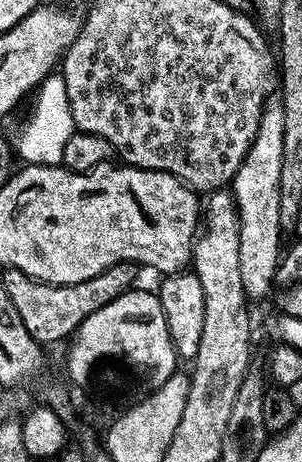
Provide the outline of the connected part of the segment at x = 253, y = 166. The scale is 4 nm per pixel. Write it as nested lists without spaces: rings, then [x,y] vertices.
[[[269,103],[264,109],[264,115],[260,118],[260,126],[258,128],[258,134],[254,138],[254,142],[250,146],[250,150],[246,154],[246,158],[242,162],[242,166],[236,171],[236,176],[232,180],[230,185],[231,195],[236,201],[236,213],[240,216],[240,233],[238,234],[238,259],[242,265],[242,286],[244,292],[248,295],[249,301],[256,302],[267,294],[271,288],[274,288],[274,281],[276,278],[276,269],[280,267],[280,261],[282,259],[282,247],[280,248],[280,240],[282,240],[282,233],[279,226],[279,172],[282,170],[282,140],[283,140],[283,109],[279,103]]]

